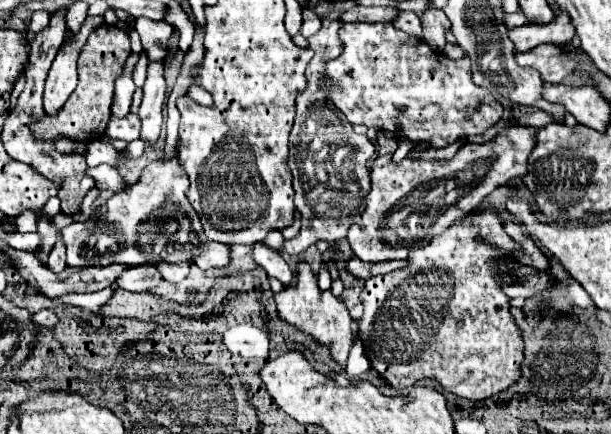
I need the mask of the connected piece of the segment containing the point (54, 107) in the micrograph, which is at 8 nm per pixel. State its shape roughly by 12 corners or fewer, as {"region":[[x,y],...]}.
{"region":[[79,34],[61,46],[51,64],[43,106],[55,114],[77,86]]}

